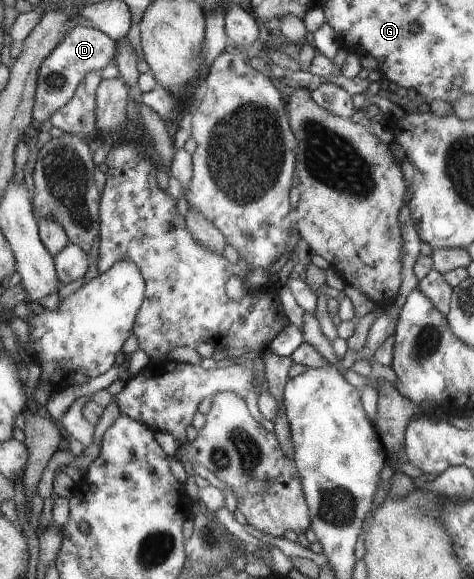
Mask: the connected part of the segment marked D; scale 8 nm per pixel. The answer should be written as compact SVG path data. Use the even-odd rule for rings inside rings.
M76 26L56 50L42 63L38 73L37 97L33 108L36 120L43 124L74 98L89 72L99 72L117 58L117 41L96 27Z

